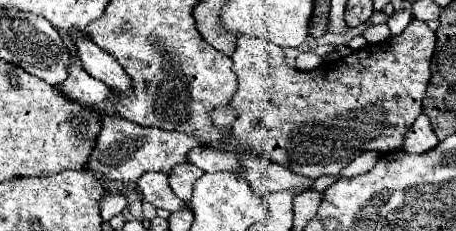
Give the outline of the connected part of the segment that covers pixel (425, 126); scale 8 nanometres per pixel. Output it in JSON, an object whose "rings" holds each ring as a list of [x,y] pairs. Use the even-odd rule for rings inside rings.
{"rings":[[[419,115],[415,123],[407,129],[405,141],[403,141],[403,151],[405,153],[415,153],[421,155],[425,151],[431,151],[437,145],[437,137],[431,129],[431,121],[425,115]]]}

